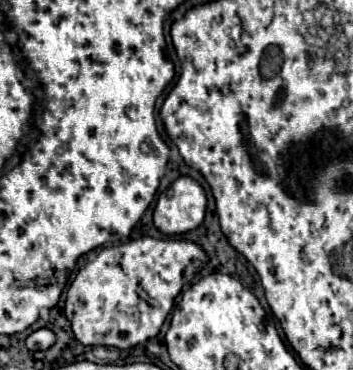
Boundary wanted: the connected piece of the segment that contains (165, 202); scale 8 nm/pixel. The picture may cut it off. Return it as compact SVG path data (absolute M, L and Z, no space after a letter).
M179 177L165 193L159 195L153 211L153 223L167 235L181 235L203 223L205 209L205 189L191 177Z

